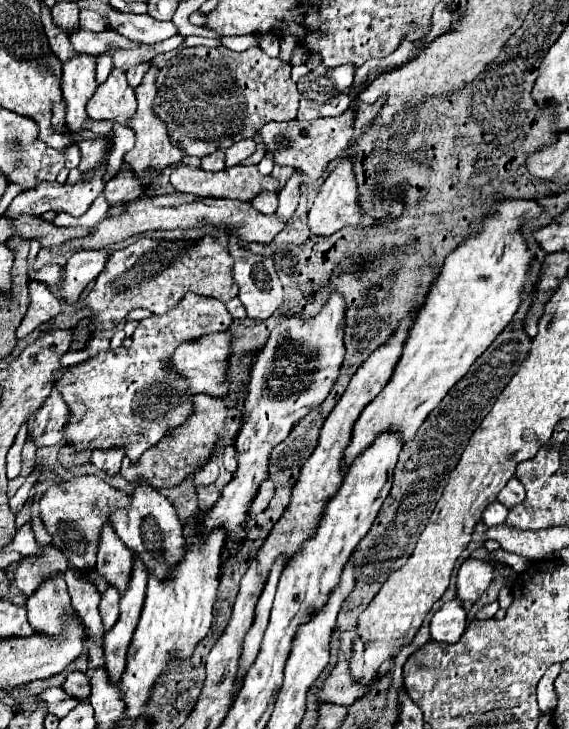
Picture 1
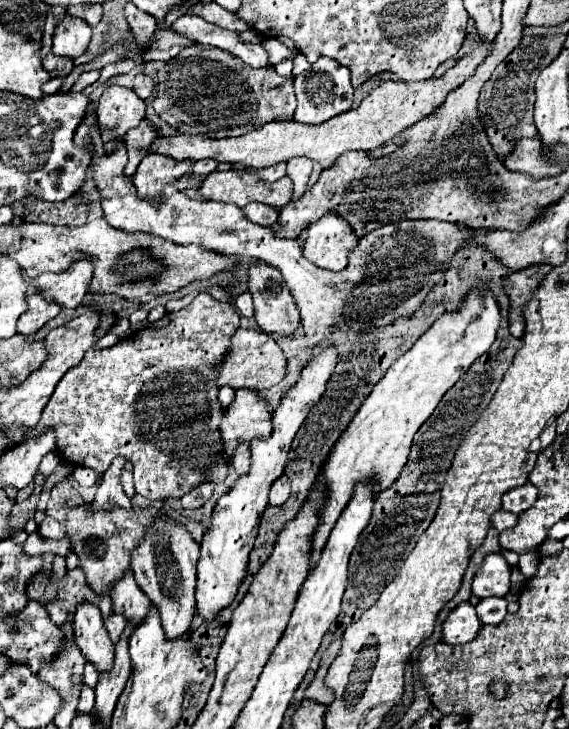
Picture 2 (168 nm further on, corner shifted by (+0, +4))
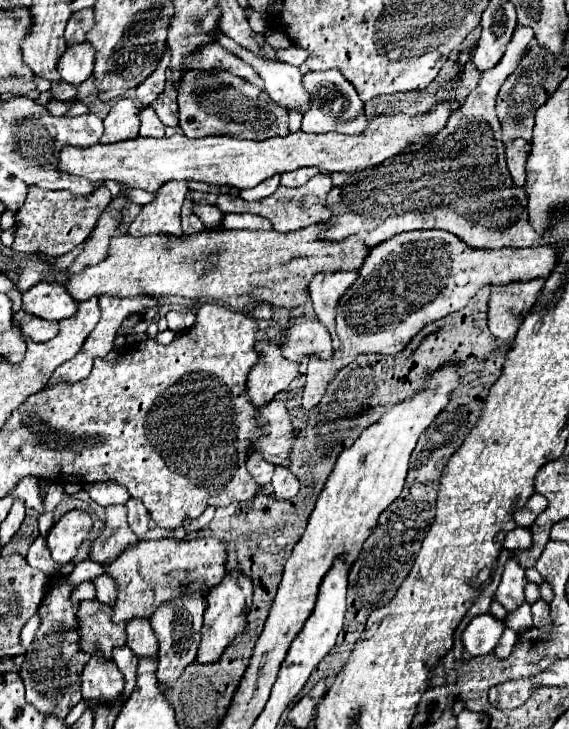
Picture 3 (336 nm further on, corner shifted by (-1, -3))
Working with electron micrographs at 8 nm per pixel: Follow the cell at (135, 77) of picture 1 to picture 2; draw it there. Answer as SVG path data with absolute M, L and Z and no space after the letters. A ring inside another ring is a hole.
M144 73L136 75L136 77L132 79L132 85L134 85L132 89L136 91L136 95L142 97L142 99L148 99L148 97L154 95L154 79L148 77L148 75L144 75Z

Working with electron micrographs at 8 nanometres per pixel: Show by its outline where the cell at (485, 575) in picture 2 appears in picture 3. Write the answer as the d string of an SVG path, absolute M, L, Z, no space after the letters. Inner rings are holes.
M515 558L507 560L503 576L501 576L501 584L495 592L495 600L501 602L507 608L507 612L513 612L525 602L527 582L529 580L525 578L525 568Z

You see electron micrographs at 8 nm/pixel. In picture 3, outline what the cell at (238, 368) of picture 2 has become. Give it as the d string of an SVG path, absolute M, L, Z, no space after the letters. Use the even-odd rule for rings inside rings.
M269 340L257 342L257 352L259 362L249 372L247 394L259 408L263 404L269 404L275 394L283 392L291 384L291 380L299 376L299 368L279 352L277 344Z

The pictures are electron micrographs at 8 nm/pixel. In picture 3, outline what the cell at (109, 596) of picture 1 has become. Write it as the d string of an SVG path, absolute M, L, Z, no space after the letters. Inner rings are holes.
M115 648L113 650L113 662L117 664L117 668L121 670L123 678L125 678L125 700L131 696L133 688L135 688L135 672L137 672L137 658L129 648Z

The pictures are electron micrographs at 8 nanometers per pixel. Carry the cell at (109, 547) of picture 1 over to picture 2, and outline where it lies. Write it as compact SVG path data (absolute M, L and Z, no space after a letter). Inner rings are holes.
M128 569L122 575L122 579L110 587L108 593L112 597L112 605L114 605L116 613L122 613L134 625L138 625L144 619L144 615L150 607L150 599L142 593L142 589L138 589L132 569Z

